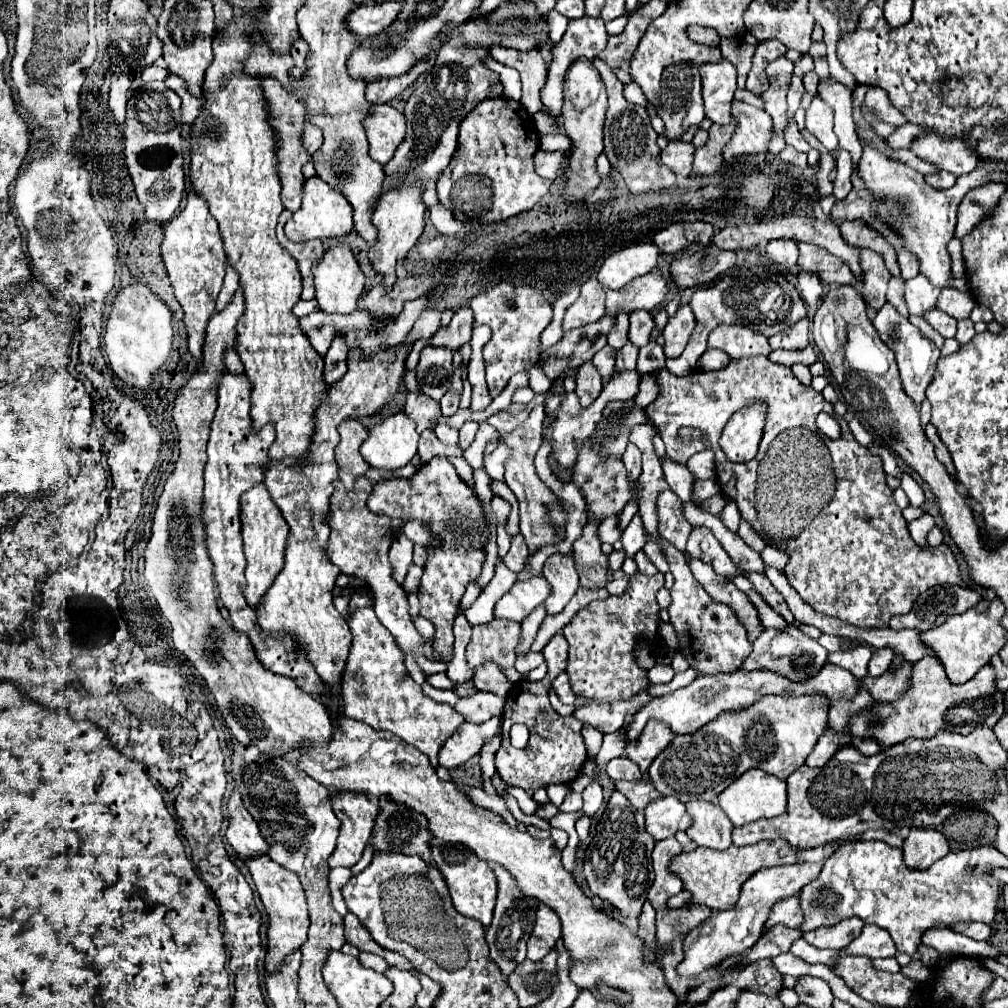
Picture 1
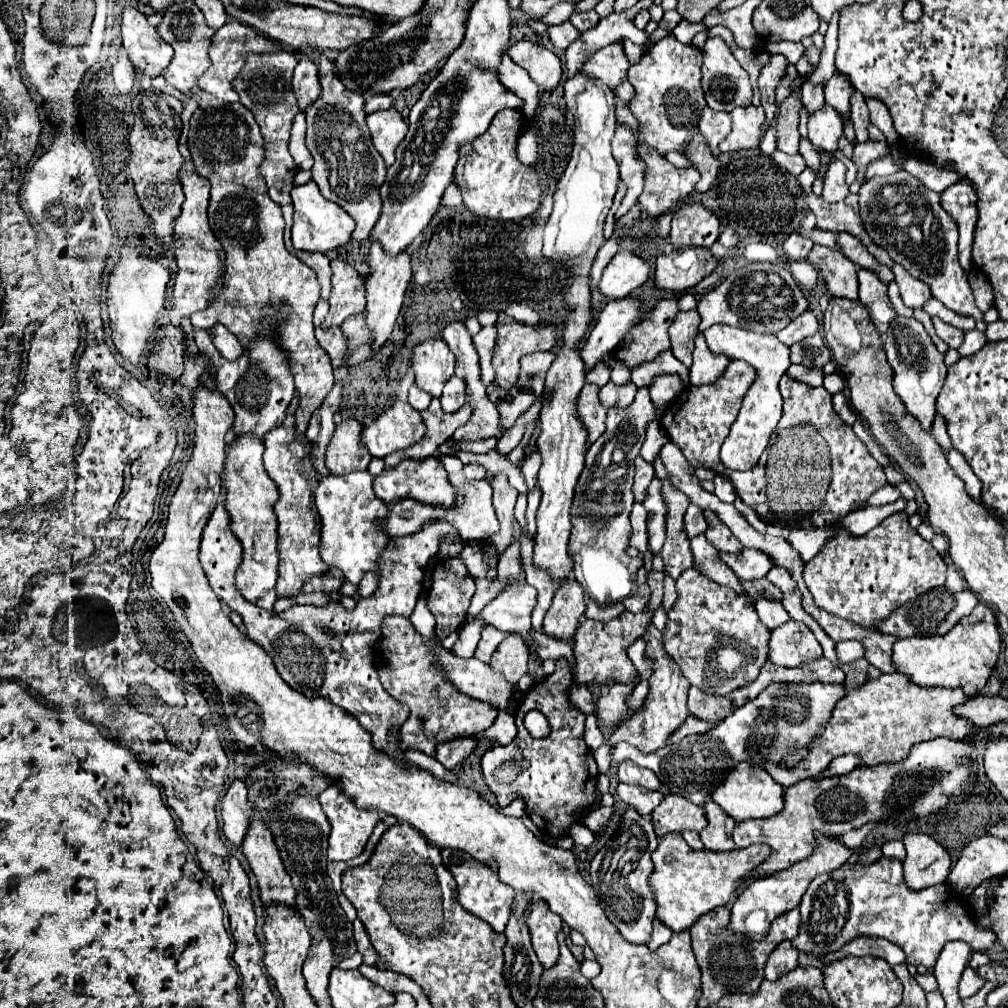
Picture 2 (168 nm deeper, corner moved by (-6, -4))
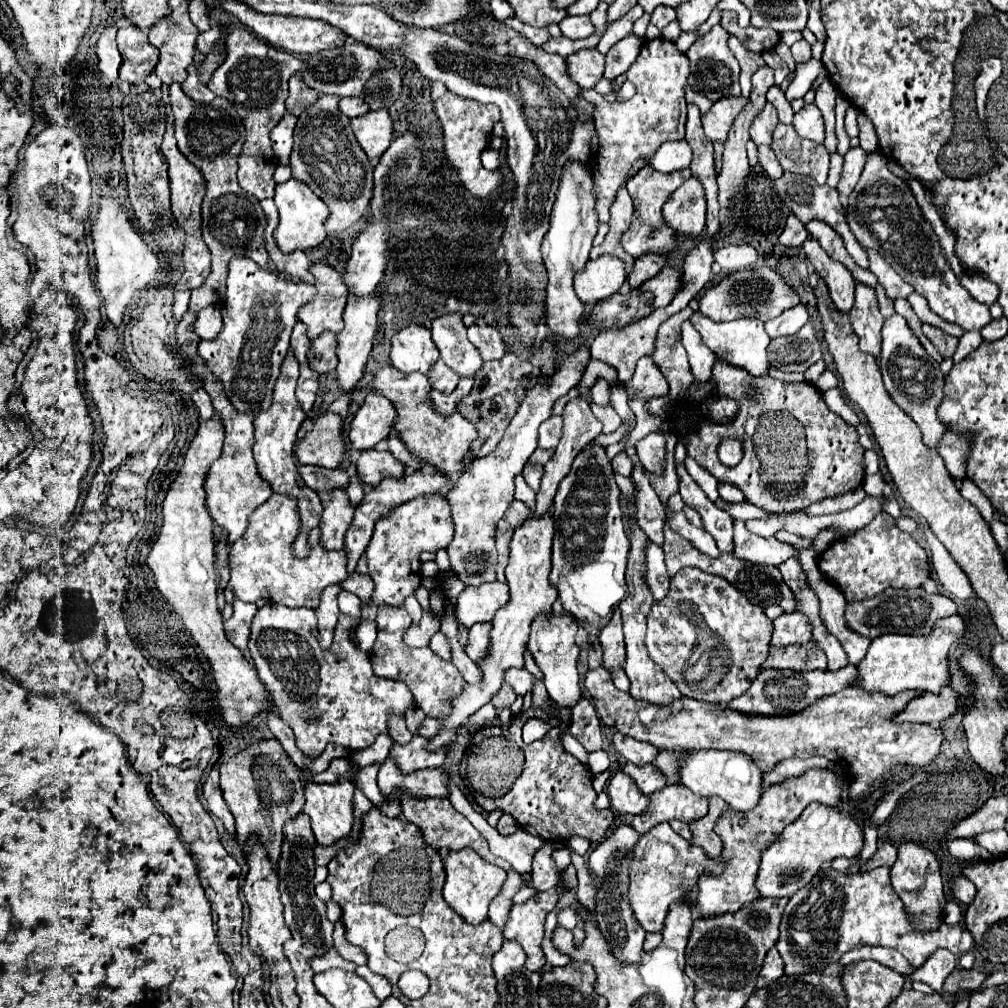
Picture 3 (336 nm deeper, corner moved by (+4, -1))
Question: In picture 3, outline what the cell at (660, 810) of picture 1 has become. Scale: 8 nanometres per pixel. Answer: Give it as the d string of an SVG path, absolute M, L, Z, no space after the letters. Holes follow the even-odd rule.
M666 785L650 797L648 813L634 817L632 827L640 835L644 835L662 821L678 819L684 823L692 823L704 817L706 811L708 811L708 799L692 795L692 791L688 791L688 787L684 785Z

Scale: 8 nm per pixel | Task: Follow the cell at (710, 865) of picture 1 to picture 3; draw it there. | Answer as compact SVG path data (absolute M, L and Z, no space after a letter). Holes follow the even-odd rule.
M660 823L652 831L640 837L640 843L634 847L634 861L630 865L630 903L636 915L636 921L646 931L662 931L664 919L672 903L692 903L696 897L696 883L700 875L718 875L724 869L724 863L710 859L700 847L682 839L670 823Z

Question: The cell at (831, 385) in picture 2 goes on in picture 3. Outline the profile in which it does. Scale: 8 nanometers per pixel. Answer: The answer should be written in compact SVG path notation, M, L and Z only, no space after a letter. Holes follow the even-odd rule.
M826 369L826 371L820 375L820 379L816 381L816 387L818 387L822 393L828 391L830 387L836 387L836 385L838 385L838 379L836 379L836 375L834 375L832 371L828 371L828 369Z

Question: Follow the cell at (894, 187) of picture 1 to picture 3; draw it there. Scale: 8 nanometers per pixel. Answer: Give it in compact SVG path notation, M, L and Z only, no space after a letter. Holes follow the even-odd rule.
M880 153L870 155L860 181L850 195L846 219L858 243L866 249L878 251L894 267L894 271L898 271L900 277L914 287L916 293L928 299L930 309L942 319L960 325L964 331L982 329L986 323L992 321L988 305L974 301L972 295L960 285L958 277L952 273L944 257L940 239L918 207L914 193L898 175L890 173L890 169L886 167L886 159Z

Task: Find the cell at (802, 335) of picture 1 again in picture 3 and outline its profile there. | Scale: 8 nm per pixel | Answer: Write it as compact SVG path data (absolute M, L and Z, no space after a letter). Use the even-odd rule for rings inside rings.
M798 303L796 307L784 311L782 315L778 315L776 319L768 321L766 323L766 333L774 339L774 337L786 337L786 335L792 335L796 331L800 331L802 325L808 323L808 309Z

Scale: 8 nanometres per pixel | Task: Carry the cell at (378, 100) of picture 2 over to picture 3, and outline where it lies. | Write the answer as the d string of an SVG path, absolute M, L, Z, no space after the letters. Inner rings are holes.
M342 97L340 99L340 111L344 111L344 115L348 115L348 117L358 117L358 115L368 113L370 107L360 97Z

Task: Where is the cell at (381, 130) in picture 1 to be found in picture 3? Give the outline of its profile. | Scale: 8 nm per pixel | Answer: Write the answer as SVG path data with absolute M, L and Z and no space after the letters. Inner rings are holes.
M388 109L368 111L360 117L352 119L354 135L360 143L360 147L366 151L368 159L378 159L392 141L392 119L388 115Z

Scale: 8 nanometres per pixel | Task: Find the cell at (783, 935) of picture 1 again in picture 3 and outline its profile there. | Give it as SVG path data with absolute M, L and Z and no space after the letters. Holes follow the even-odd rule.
M772 947L766 955L766 961L764 961L764 967L758 975L758 987L764 987L776 979L780 979L784 975L784 959L780 957L780 953L776 951L776 947Z

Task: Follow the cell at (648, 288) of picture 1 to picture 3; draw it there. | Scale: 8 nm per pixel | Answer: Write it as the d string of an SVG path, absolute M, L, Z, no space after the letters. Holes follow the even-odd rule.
M580 345L572 355L560 361L554 375L548 375L550 379L536 379L534 387L526 393L522 405L518 407L518 413L514 415L504 439L498 443L496 451L488 453L486 457L474 459L472 467L464 471L454 489L448 493L448 503L452 505L452 517L456 525L456 533L452 543L448 545L448 555L452 563L452 571L464 585L482 585L488 581L496 581L494 565L496 565L496 547L494 547L494 535L496 525L504 517L506 509L514 501L514 475L518 475L528 457L534 453L536 439L538 439L538 427L542 421L550 417L550 409L554 401L564 395L568 389L580 383L586 363L590 361L590 347Z

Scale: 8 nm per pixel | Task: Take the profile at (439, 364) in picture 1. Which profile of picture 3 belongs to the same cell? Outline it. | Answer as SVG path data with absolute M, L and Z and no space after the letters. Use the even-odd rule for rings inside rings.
M408 325L392 337L390 361L404 373L428 373L438 361L438 351L430 339L430 331L422 325Z

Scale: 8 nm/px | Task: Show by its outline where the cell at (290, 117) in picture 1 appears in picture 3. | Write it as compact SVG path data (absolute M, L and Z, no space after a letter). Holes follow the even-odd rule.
M234 27L226 39L226 59L224 63L212 73L208 81L208 89L218 97L230 99L234 109L244 121L246 127L246 143L238 159L238 183L244 191L256 195L260 201L274 197L274 153L270 143L270 131L286 113L284 101L288 97L288 79L292 73L302 69L302 61L288 51L280 51L260 37L252 35L252 31L244 27Z

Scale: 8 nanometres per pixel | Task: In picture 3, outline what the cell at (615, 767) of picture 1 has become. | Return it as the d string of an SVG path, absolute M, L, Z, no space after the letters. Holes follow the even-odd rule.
M626 763L622 771L636 781L636 785L642 789L644 795L652 795L652 793L660 791L666 785L666 777L660 775L660 771L654 765Z

